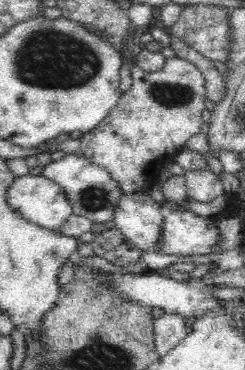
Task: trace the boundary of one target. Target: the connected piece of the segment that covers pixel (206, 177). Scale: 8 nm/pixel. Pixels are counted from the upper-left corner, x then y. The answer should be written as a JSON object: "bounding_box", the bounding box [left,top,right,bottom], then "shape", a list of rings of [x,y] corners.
{"bounding_box":[183,169,226,203],"shape":[[[209,169],[185,171],[183,176],[186,179],[187,197],[192,200],[208,203],[226,193],[218,175]]]}

